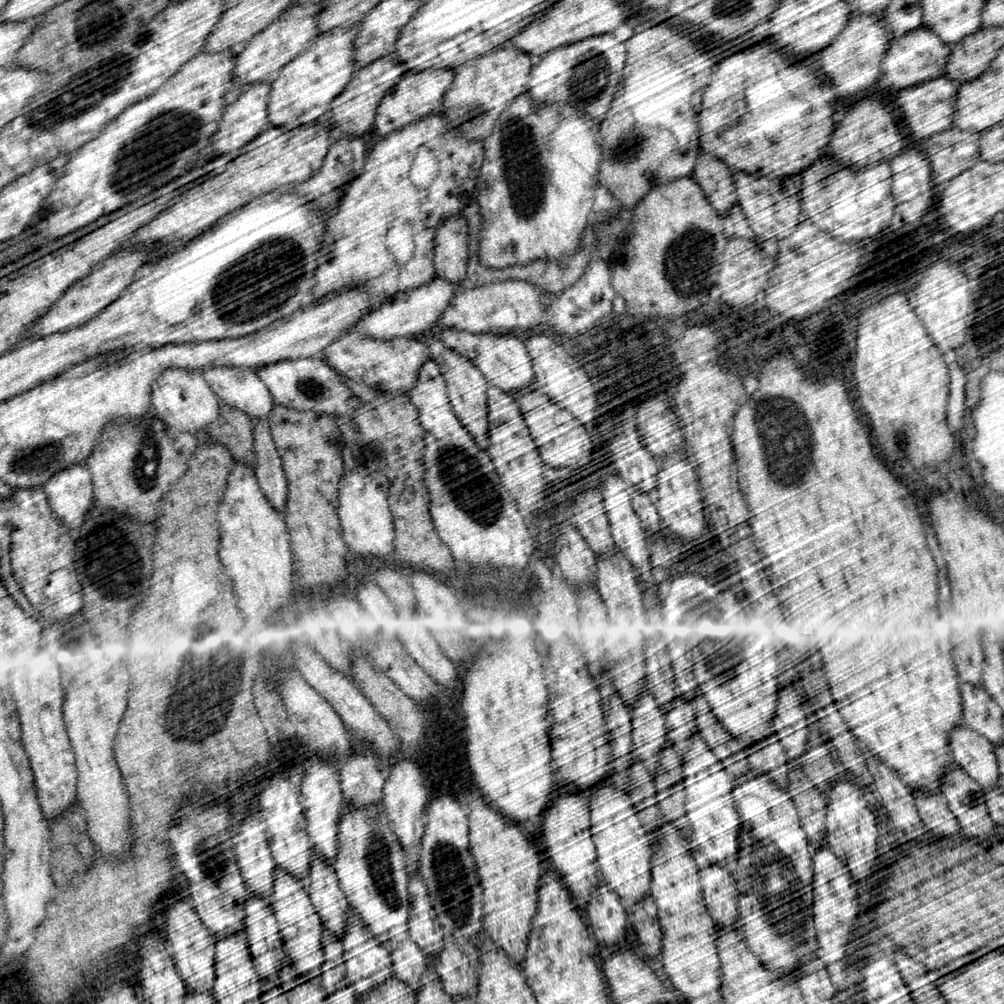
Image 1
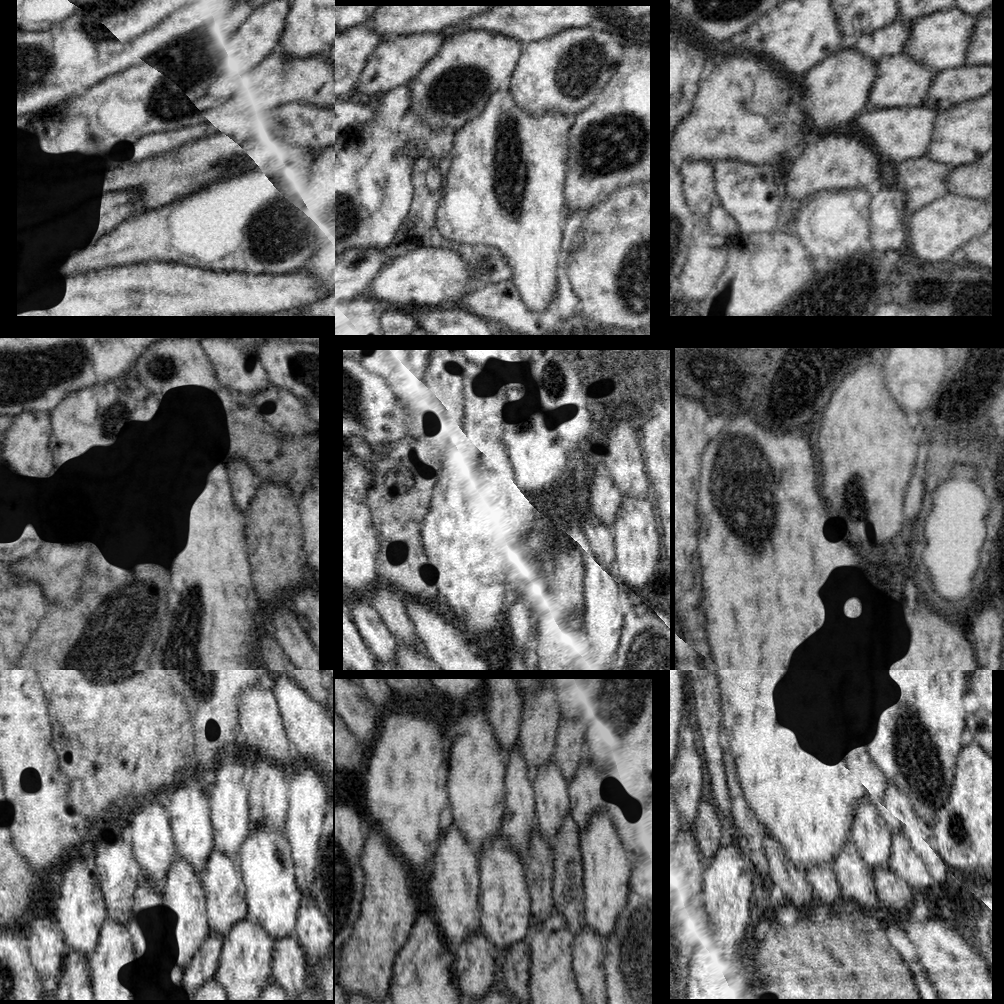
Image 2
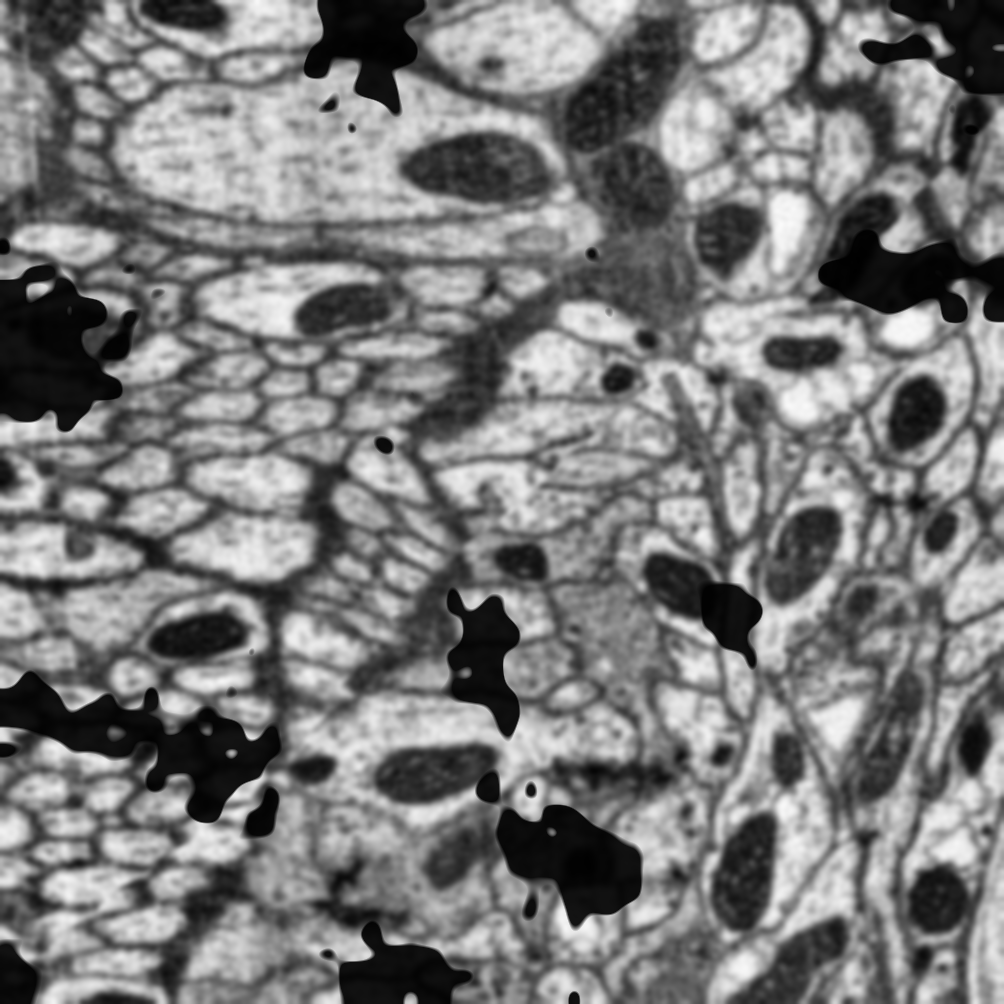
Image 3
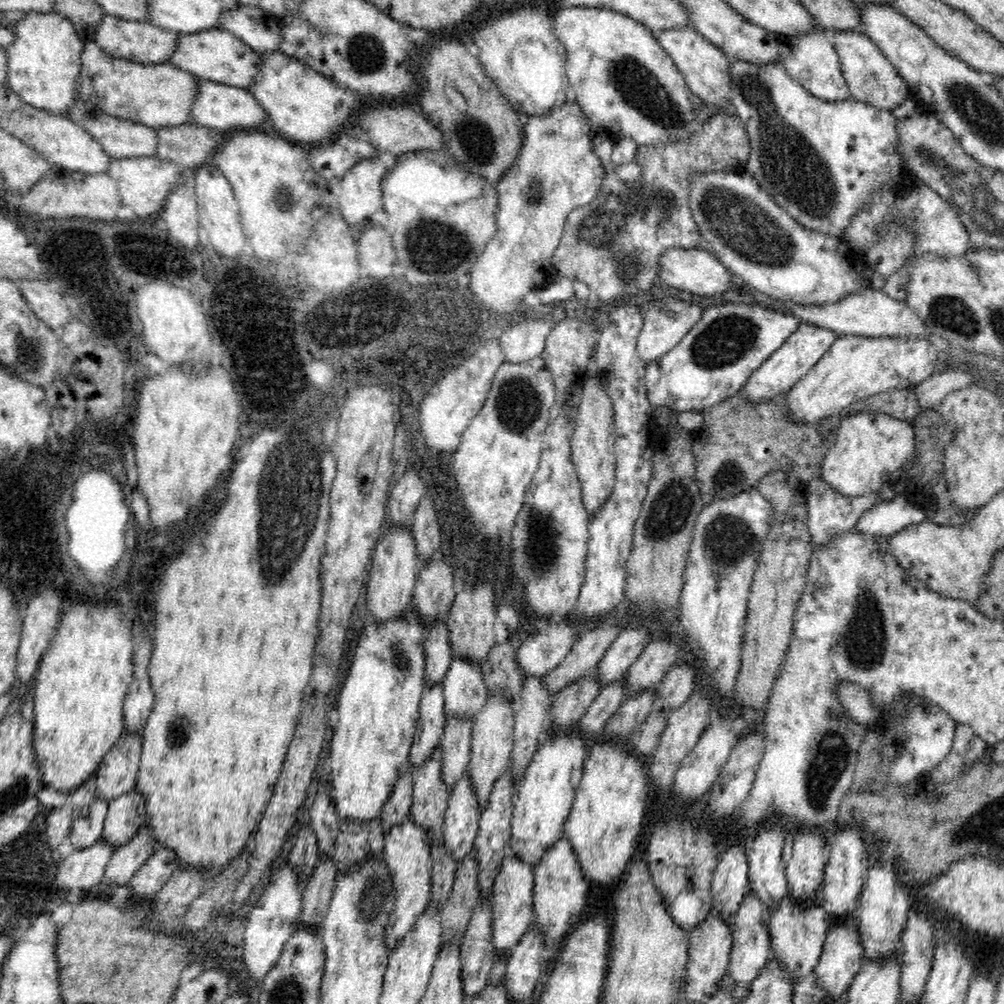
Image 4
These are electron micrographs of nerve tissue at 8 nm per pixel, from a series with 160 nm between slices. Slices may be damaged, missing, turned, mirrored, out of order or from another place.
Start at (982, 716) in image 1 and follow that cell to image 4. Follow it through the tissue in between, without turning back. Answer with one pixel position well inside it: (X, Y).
(115, 775)

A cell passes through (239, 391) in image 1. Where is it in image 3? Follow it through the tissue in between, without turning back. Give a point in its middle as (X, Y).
(699, 666)

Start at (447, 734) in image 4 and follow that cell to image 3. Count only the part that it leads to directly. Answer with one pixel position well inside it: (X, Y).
(282, 382)

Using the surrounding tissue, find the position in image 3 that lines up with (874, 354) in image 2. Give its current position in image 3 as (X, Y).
(639, 27)

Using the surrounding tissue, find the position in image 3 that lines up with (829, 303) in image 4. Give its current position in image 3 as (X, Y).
(738, 664)

